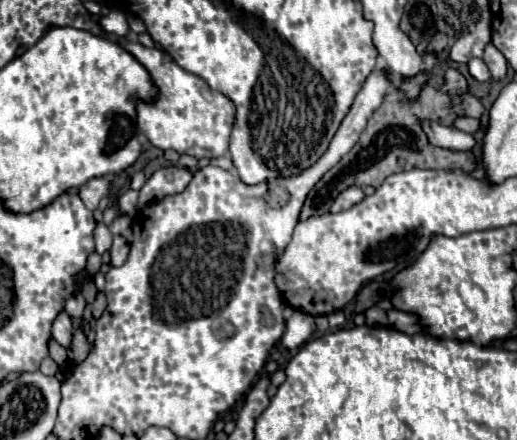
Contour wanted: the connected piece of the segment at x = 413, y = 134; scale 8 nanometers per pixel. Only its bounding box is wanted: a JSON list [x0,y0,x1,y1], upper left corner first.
[299,68,483,220]

